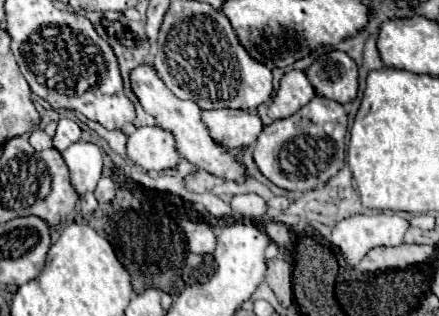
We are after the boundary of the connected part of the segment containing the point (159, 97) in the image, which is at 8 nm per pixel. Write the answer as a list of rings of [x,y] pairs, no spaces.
[[[141,65],[133,71],[133,93],[137,95],[137,99],[141,101],[143,109],[153,115],[159,123],[159,127],[167,129],[173,133],[175,141],[177,141],[177,149],[181,153],[183,159],[191,161],[195,167],[205,169],[207,173],[227,179],[227,181],[235,181],[235,183],[243,183],[247,179],[247,169],[245,165],[221,143],[213,141],[213,137],[209,135],[205,123],[201,121],[201,109],[195,101],[181,101],[179,97],[173,97],[173,93],[169,93],[169,89],[165,89],[165,83],[157,77],[155,69]]]

